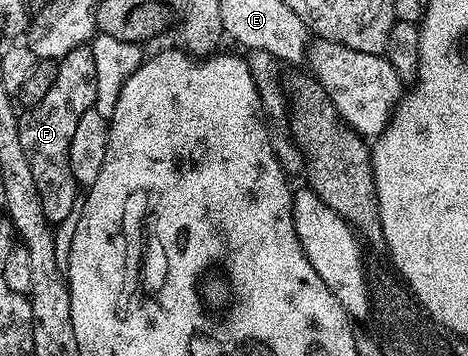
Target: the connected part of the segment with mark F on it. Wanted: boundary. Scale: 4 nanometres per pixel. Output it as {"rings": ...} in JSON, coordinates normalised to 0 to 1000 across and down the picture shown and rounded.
{"rings":[[[192,129],[156,138],[156,149],[124,169],[124,183],[113,250],[105,250],[105,264],[41,340],[45,419],[53,419],[62,475],[71,475],[71,508],[79,508],[79,542],[88,542],[92,596],[111,632],[139,621],[139,610],[147,610],[147,587],[171,567],[173,528],[156,497],[147,413],[165,365],[165,340],[173,340],[184,312],[201,303],[207,272],[207,202]]]}

